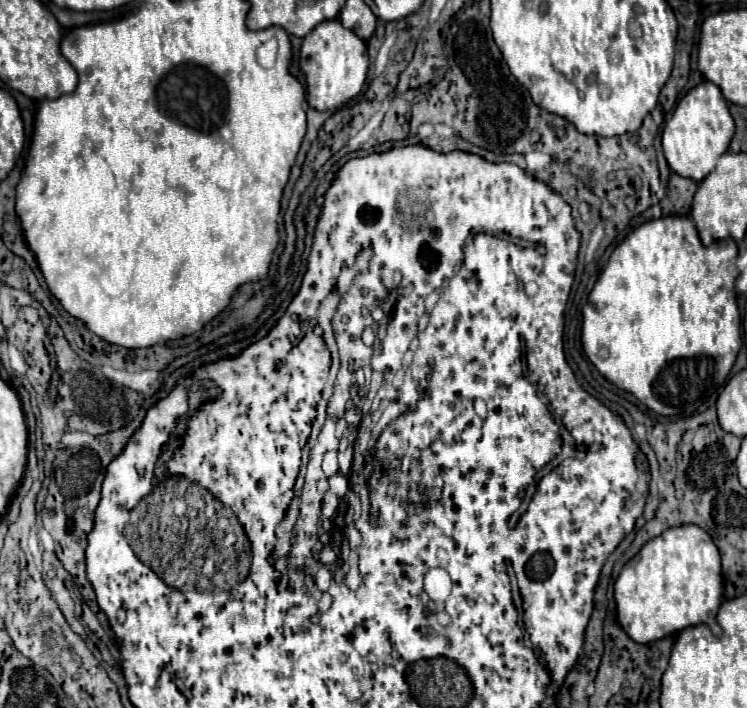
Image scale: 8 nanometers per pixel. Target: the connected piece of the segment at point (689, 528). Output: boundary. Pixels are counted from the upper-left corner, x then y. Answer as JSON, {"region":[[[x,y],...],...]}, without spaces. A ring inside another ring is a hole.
{"region":[[[680,525],[664,531],[656,539],[648,541],[620,571],[614,583],[616,611],[620,627],[636,643],[652,643],[662,637],[674,635],[690,625],[714,625],[714,617],[722,603],[722,571],[720,553],[712,537],[696,525]]]}

